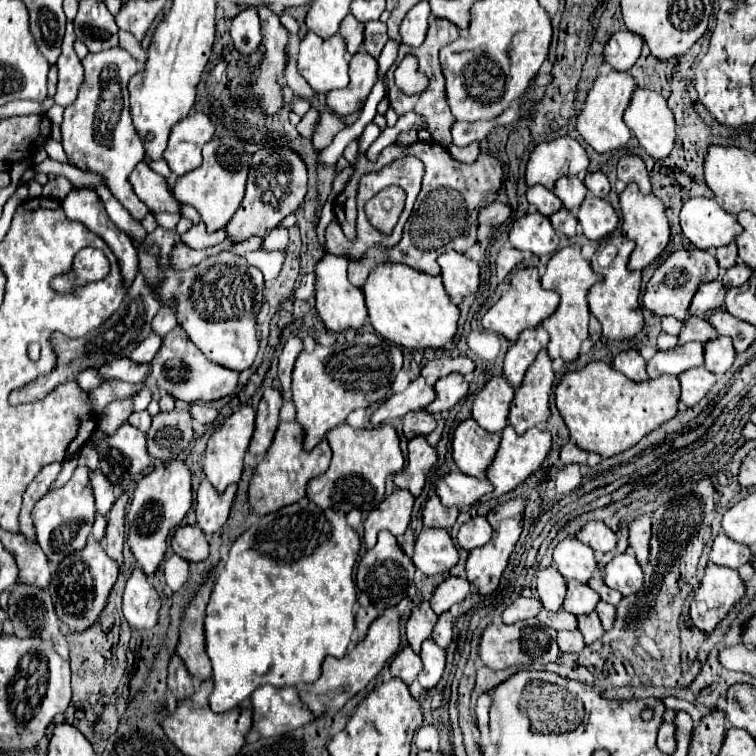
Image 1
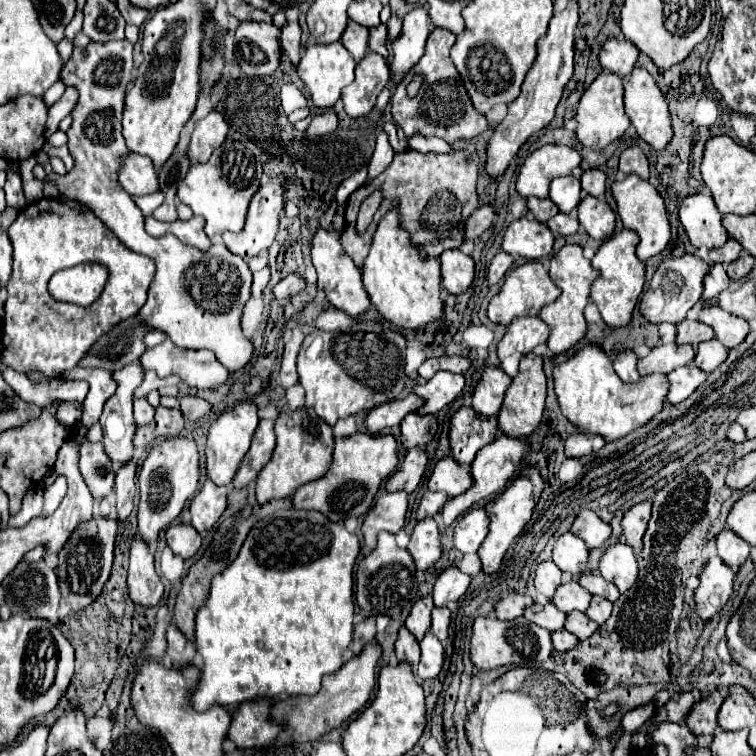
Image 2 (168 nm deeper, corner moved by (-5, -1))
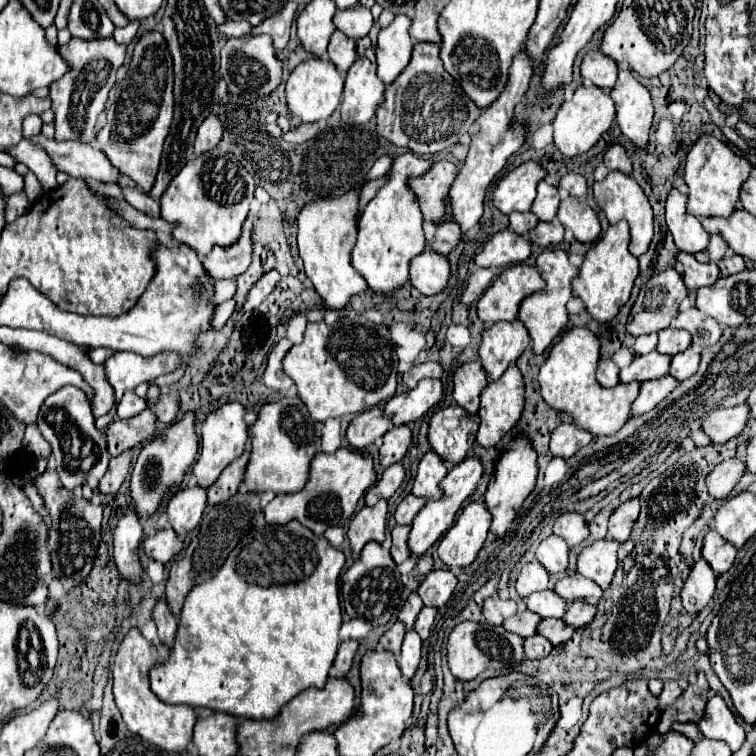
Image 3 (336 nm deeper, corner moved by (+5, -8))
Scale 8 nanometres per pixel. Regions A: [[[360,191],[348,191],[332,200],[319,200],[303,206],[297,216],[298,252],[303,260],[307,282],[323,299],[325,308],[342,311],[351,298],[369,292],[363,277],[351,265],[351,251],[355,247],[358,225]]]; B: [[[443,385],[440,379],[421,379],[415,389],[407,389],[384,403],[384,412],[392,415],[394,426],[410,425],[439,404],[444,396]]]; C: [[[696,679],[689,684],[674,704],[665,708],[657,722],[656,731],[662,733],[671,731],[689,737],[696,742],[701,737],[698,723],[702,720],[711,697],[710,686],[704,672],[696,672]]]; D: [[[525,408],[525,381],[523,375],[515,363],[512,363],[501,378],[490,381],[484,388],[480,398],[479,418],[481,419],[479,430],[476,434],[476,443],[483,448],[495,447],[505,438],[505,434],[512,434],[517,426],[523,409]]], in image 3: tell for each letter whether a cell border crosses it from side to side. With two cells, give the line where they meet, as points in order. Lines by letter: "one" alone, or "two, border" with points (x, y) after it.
A: one
B: one
C: two, border (697, 725), (691, 722), (674, 722), (670, 728)
D: one

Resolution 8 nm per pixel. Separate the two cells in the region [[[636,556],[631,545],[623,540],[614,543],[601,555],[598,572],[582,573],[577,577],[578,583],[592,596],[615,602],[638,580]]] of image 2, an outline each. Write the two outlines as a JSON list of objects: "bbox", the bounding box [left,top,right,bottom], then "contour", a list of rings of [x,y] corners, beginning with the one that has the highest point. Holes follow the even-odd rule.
[{"bbox":[598,540,638,594],"contour":[[[621,540],[608,546],[599,561],[598,573],[606,580],[615,584],[620,594],[638,580],[638,562],[631,545]]]},{"bbox":[577,572,620,602],"contour":[[[586,572],[577,577],[579,585],[586,589],[592,596],[601,596],[615,602],[619,599],[620,592],[616,589],[615,584],[611,581],[606,581],[598,572]]]}]

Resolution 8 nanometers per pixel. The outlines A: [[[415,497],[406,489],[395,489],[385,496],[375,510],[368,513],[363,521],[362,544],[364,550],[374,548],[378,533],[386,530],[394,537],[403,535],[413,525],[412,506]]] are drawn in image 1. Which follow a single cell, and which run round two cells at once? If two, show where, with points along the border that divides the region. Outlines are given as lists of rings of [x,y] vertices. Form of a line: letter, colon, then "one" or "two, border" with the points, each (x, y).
A: one

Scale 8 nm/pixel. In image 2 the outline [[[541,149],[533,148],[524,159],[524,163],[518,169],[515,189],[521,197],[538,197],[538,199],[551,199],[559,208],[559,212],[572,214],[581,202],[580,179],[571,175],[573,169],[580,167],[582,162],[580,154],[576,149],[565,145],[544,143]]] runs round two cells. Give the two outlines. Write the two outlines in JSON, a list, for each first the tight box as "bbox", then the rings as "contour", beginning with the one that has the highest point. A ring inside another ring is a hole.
[{"bbox":[515,143,582,199],"contour":[[[544,143],[541,149],[533,148],[518,169],[515,189],[521,197],[546,199],[551,181],[571,175],[582,162],[576,149],[565,145]]]},{"bbox":[548,175,581,214],"contour":[[[572,175],[556,177],[550,183],[548,199],[551,199],[559,208],[559,212],[572,214],[581,202],[580,179]]]}]

